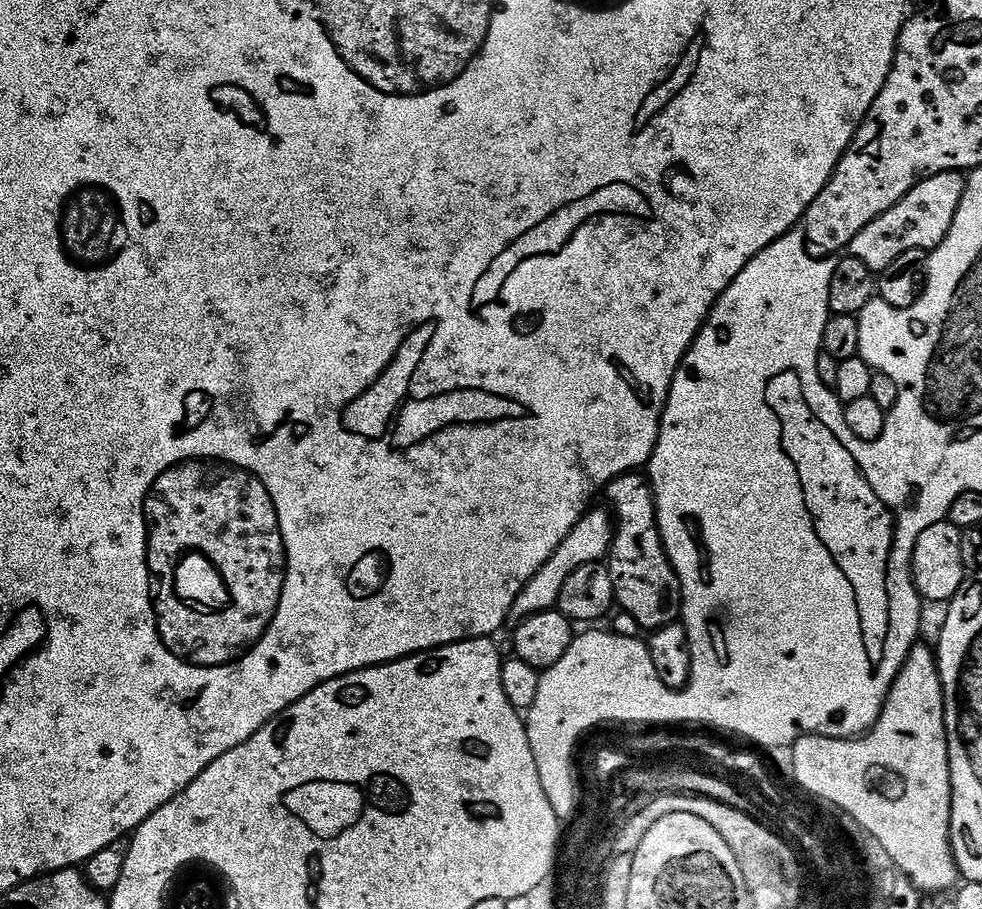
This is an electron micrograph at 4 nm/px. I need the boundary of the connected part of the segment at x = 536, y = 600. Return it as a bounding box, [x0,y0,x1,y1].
[508,507,614,621]

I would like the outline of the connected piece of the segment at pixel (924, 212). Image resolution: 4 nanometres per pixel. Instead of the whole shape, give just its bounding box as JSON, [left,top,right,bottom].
[847,170,965,274]

